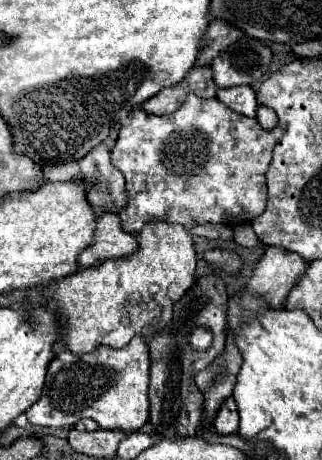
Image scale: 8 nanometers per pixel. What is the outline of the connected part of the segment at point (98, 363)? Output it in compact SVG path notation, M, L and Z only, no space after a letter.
M140 336L122 350L106 346L86 356L74 356L70 350L64 350L48 364L42 396L24 414L34 426L68 428L80 418L106 418L106 424L100 424L100 428L122 428L124 432L132 432L148 422L148 380L150 354Z

